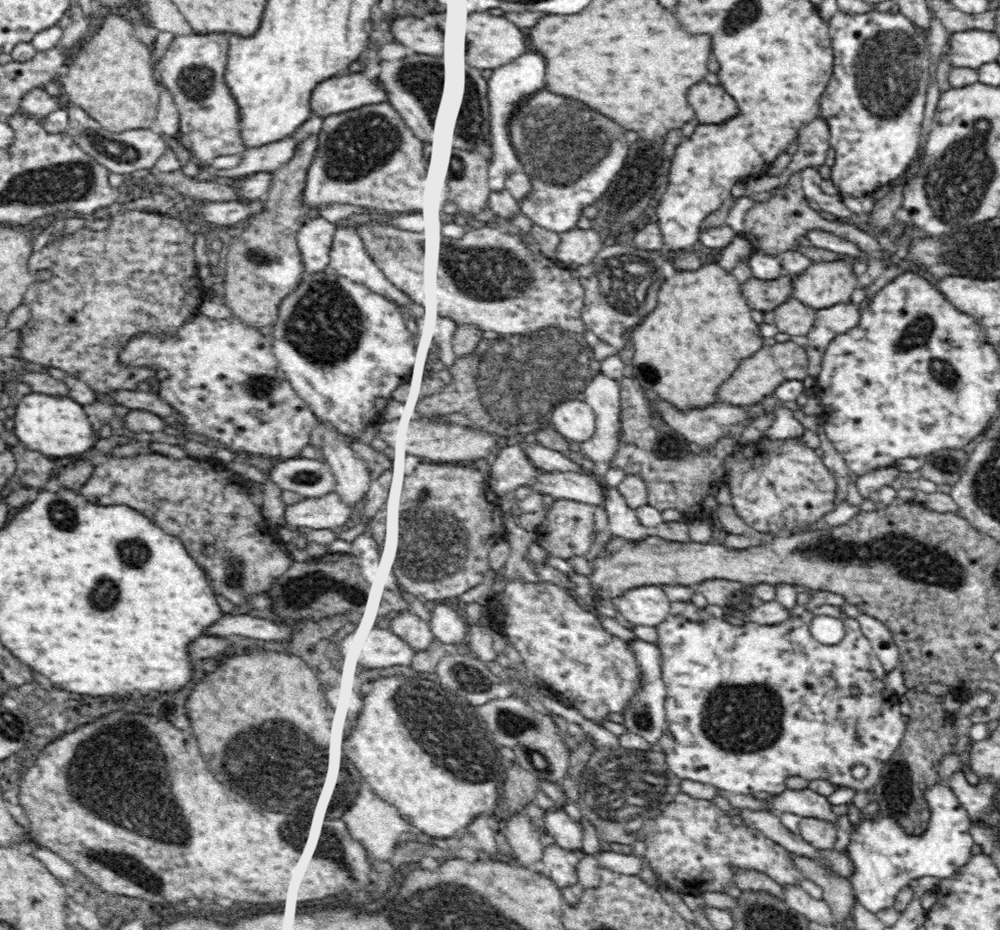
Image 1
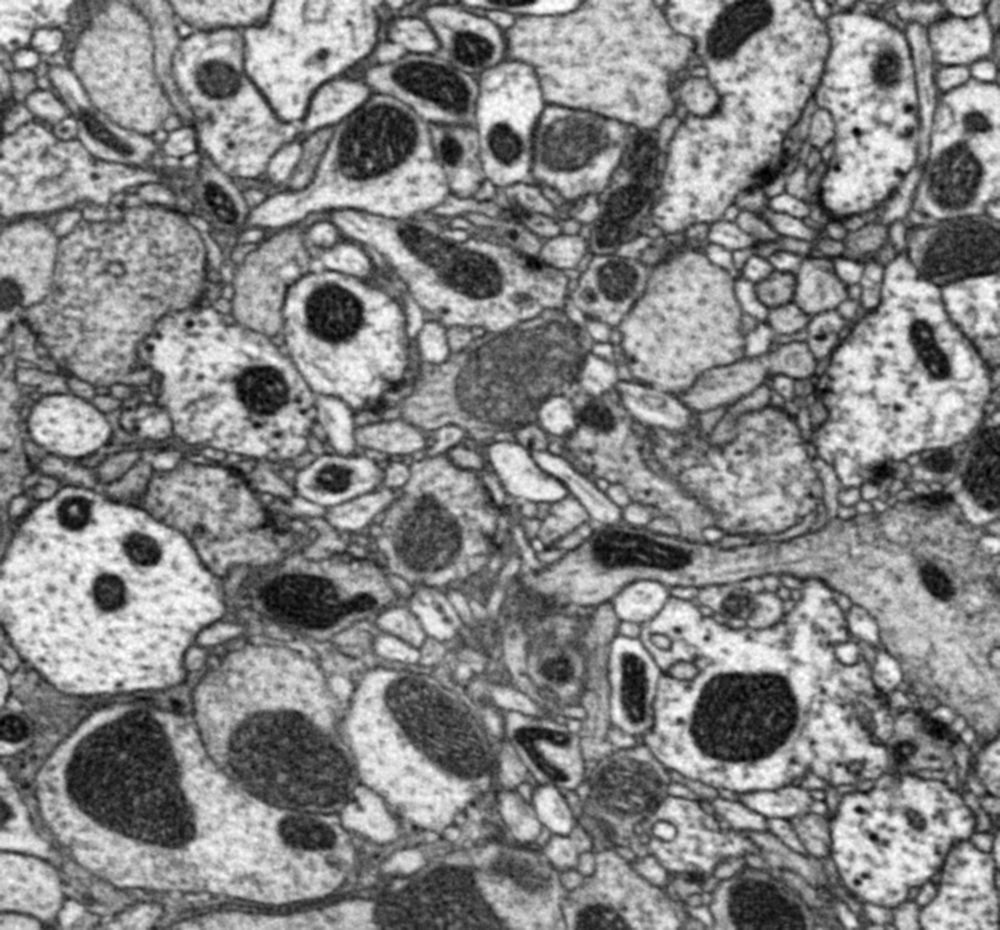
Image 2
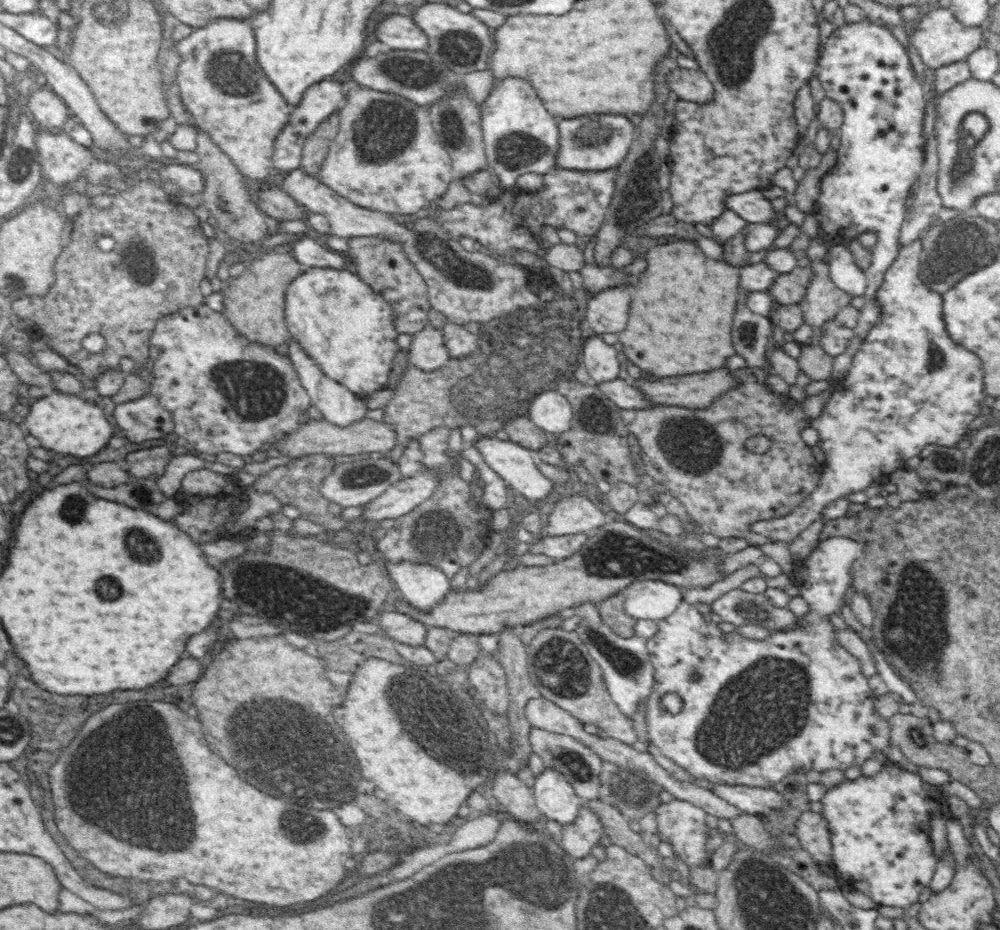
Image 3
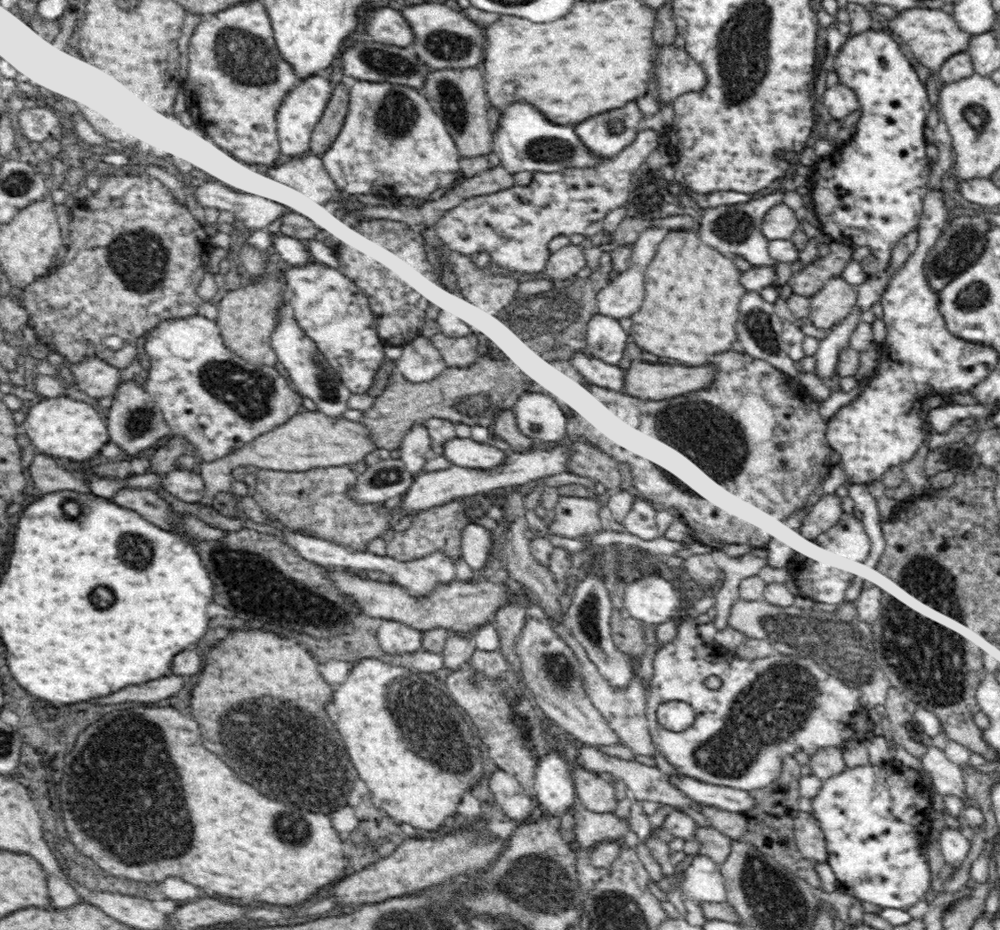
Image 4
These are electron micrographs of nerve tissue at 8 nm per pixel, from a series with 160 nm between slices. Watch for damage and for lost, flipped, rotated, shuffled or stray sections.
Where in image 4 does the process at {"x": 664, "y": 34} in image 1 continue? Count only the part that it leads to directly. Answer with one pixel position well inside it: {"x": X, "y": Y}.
{"x": 600, "y": 57}

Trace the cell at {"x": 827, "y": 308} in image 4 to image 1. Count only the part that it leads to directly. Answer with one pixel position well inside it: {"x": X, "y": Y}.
{"x": 823, "y": 284}

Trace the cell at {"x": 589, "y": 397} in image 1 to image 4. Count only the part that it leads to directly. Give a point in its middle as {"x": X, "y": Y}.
{"x": 607, "y": 340}

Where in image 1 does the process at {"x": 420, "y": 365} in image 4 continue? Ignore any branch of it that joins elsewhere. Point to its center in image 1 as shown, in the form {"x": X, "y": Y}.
{"x": 442, "y": 329}

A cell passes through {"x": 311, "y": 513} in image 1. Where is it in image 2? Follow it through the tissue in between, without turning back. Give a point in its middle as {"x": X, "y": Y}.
{"x": 356, "y": 515}

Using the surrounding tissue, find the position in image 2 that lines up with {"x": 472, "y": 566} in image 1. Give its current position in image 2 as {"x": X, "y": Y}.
{"x": 464, "y": 565}

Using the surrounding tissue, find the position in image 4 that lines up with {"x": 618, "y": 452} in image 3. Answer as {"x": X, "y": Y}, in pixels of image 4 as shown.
{"x": 613, "y": 460}

